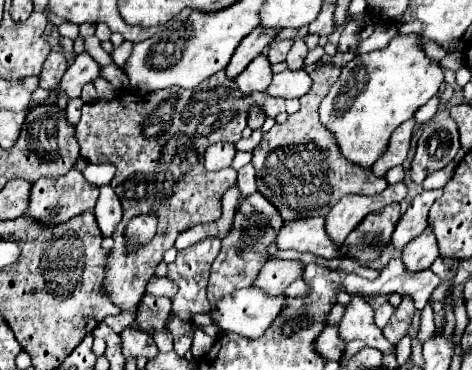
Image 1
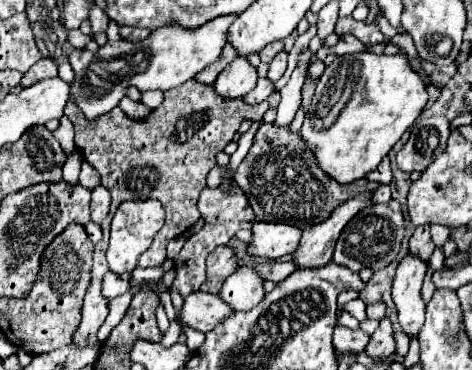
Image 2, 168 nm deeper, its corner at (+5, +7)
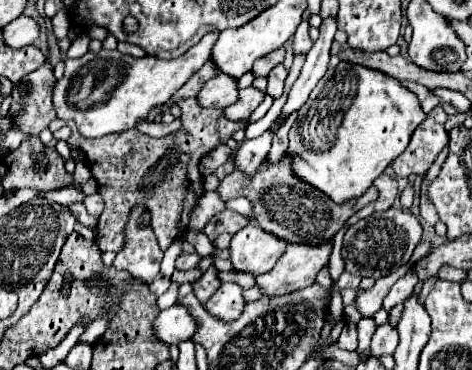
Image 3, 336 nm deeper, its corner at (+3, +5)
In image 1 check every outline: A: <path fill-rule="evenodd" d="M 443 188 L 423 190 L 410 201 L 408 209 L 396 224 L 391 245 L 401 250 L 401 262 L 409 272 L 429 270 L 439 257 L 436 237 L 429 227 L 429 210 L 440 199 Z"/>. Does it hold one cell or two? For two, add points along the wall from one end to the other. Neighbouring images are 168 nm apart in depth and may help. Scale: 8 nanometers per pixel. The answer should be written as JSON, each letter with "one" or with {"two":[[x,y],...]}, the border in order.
{"A":{"two":[[429,227],[426,227],[401,250]]}}

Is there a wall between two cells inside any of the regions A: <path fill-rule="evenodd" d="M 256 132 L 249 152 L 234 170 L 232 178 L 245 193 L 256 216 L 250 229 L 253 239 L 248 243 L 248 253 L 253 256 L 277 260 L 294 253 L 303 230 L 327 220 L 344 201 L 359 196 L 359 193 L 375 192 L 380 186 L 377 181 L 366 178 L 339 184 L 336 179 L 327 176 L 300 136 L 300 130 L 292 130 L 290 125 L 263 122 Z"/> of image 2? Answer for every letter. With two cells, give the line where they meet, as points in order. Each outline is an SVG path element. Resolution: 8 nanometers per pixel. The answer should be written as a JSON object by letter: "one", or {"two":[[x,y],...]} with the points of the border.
{"A":{"two":[[256,220],[294,224],[302,230]]}}

